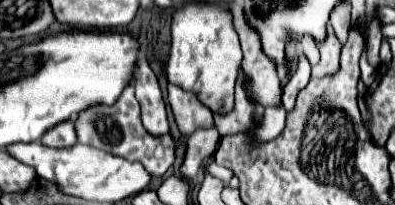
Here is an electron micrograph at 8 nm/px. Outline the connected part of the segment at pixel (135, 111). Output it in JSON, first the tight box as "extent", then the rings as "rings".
{"extent":[75,87,175,177],"rings":[[[127,87],[123,95],[117,99],[115,107],[91,107],[91,111],[83,111],[83,115],[75,121],[79,143],[103,149],[113,155],[123,155],[125,159],[139,159],[153,177],[161,177],[175,163],[175,141],[171,135],[155,137],[147,133],[141,123],[141,109],[133,95],[133,87]]]}

